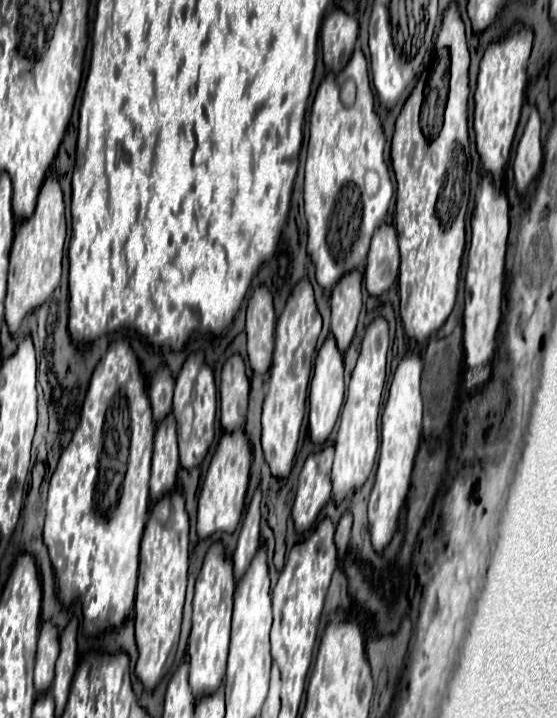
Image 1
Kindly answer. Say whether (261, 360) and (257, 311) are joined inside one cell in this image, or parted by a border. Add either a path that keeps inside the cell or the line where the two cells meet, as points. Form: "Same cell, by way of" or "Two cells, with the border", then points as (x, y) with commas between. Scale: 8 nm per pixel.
Same cell, by way of (252, 336)

